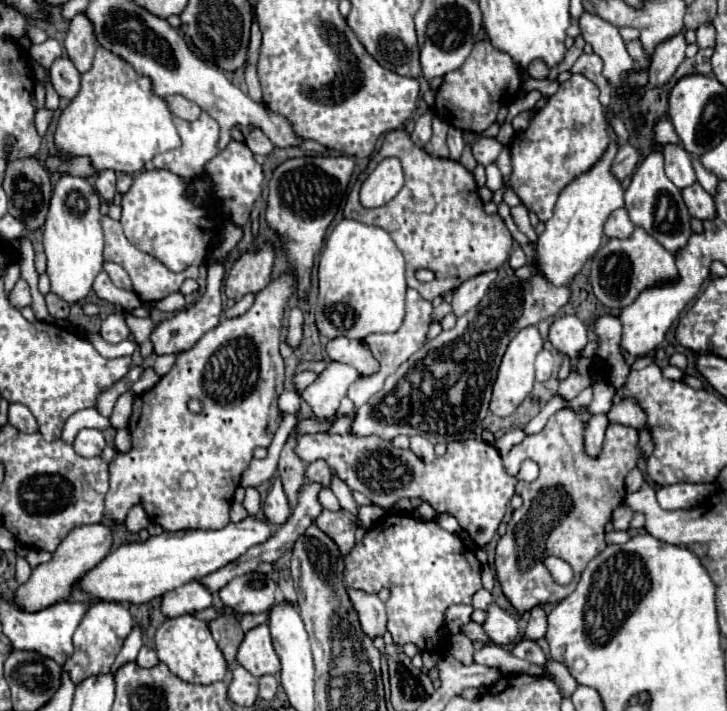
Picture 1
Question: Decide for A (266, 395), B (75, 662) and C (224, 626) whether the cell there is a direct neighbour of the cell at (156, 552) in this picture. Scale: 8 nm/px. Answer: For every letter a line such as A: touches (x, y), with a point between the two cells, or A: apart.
A: touches (197, 528)
B: touches (113, 601)
C: apart

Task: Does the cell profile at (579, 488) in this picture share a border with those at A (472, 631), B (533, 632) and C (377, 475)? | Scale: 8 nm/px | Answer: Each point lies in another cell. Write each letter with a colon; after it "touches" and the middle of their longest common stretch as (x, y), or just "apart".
A: apart
B: touches (537, 605)
C: touches (519, 470)

